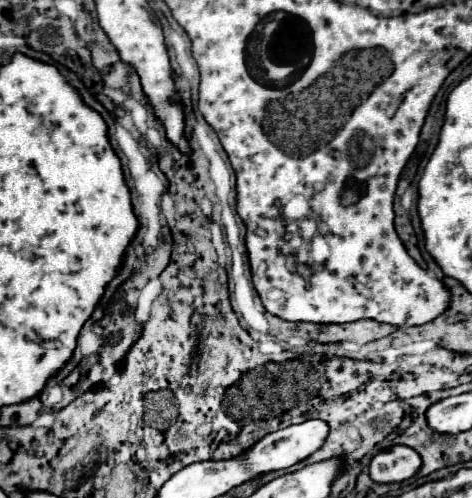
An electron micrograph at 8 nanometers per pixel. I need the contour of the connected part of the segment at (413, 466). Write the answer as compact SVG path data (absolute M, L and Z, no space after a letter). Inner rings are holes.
M393 446L389 450L379 452L373 456L369 464L369 474L375 482L403 482L417 474L421 468L421 456L409 446Z

